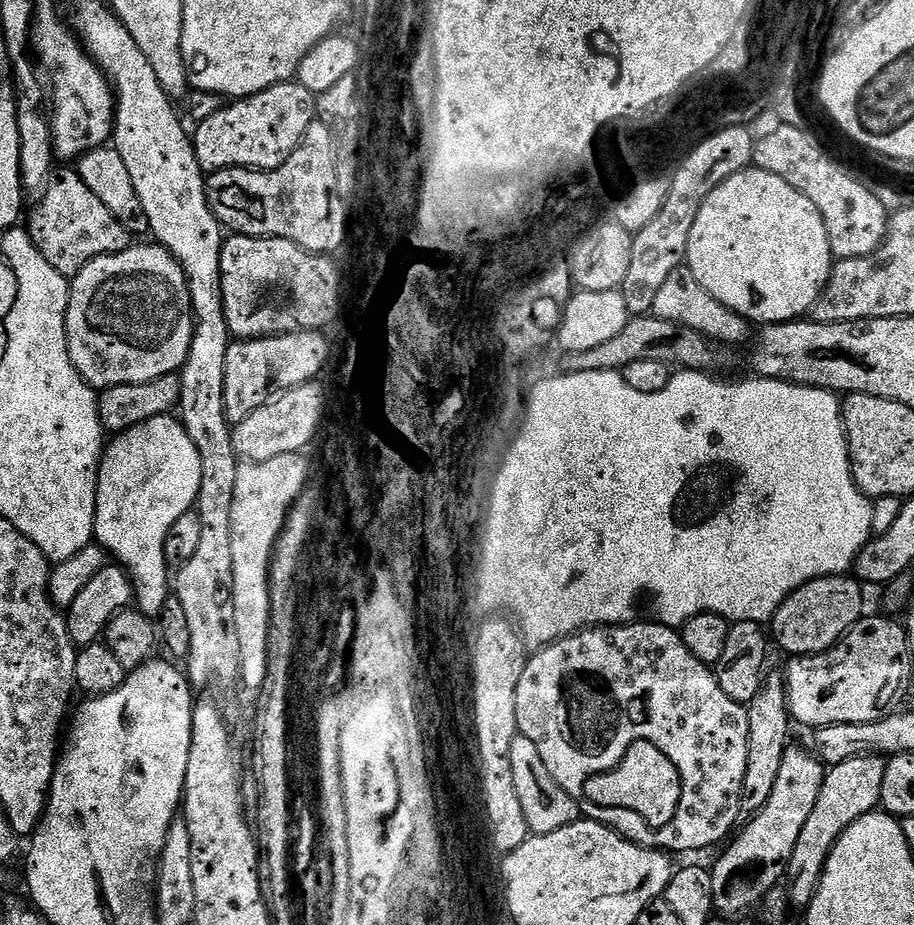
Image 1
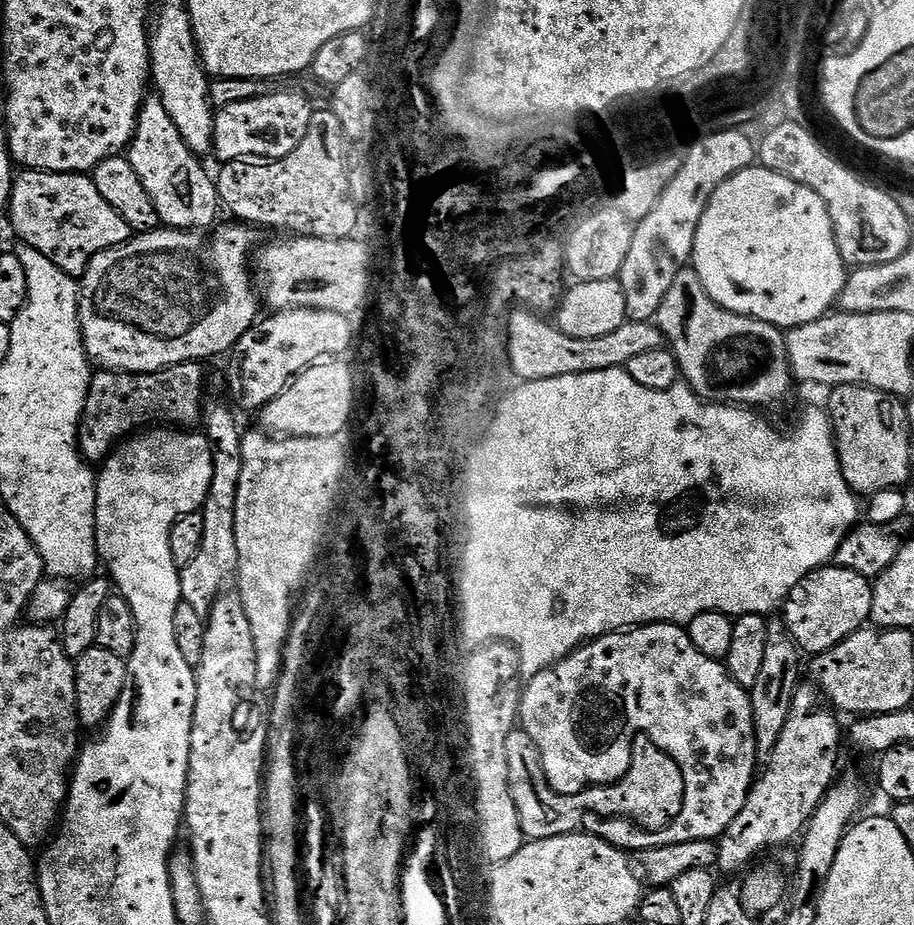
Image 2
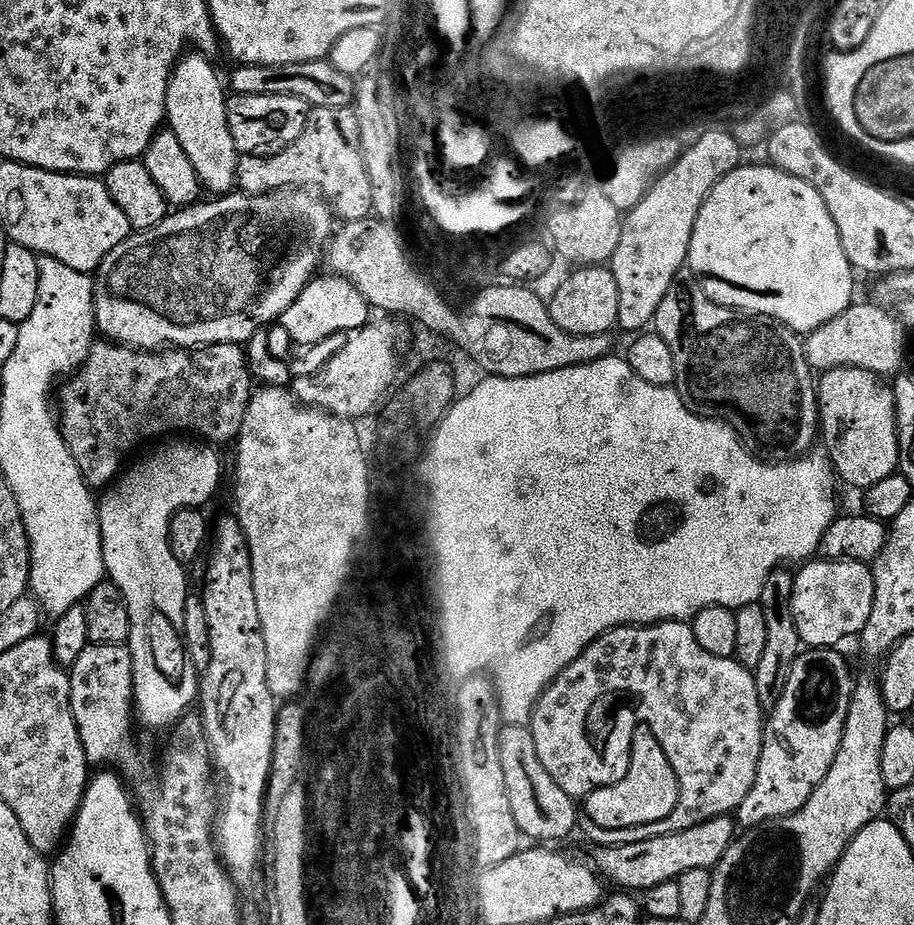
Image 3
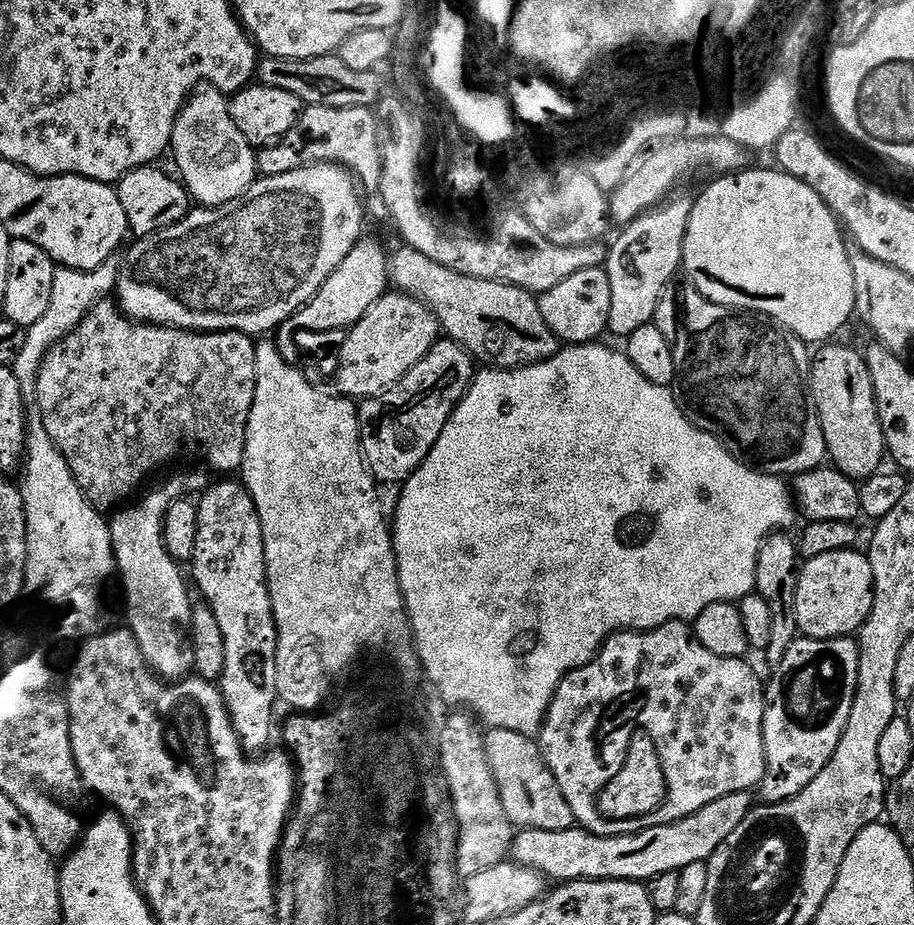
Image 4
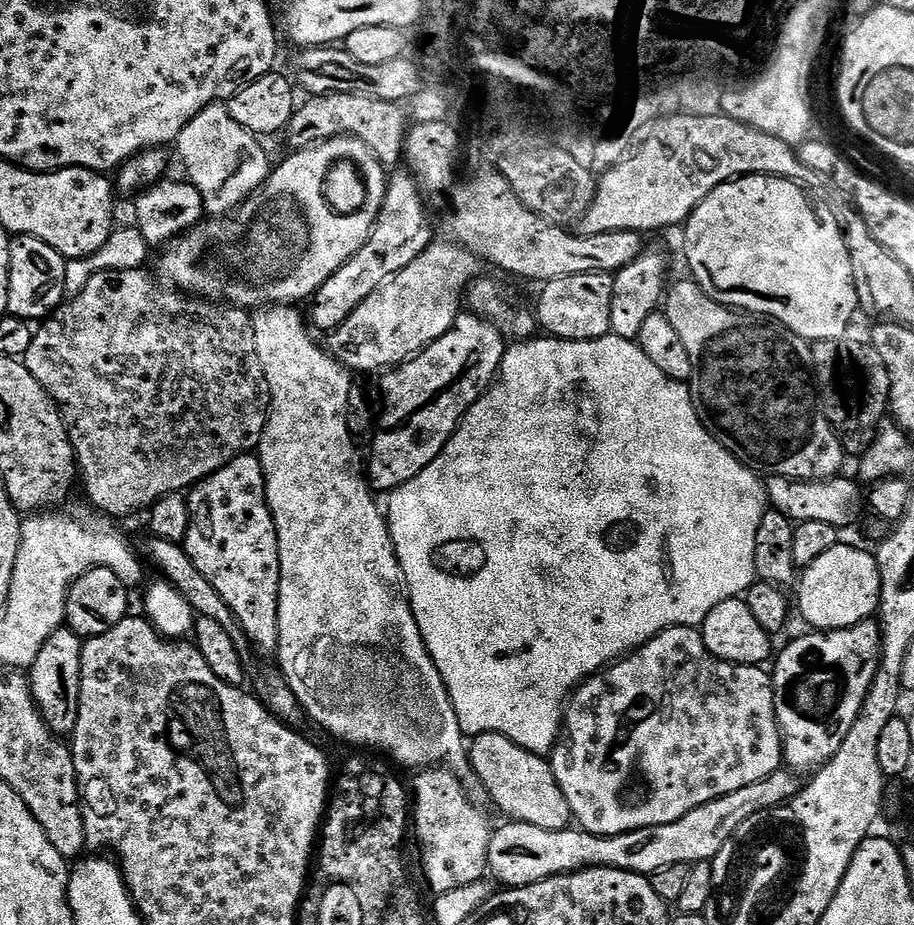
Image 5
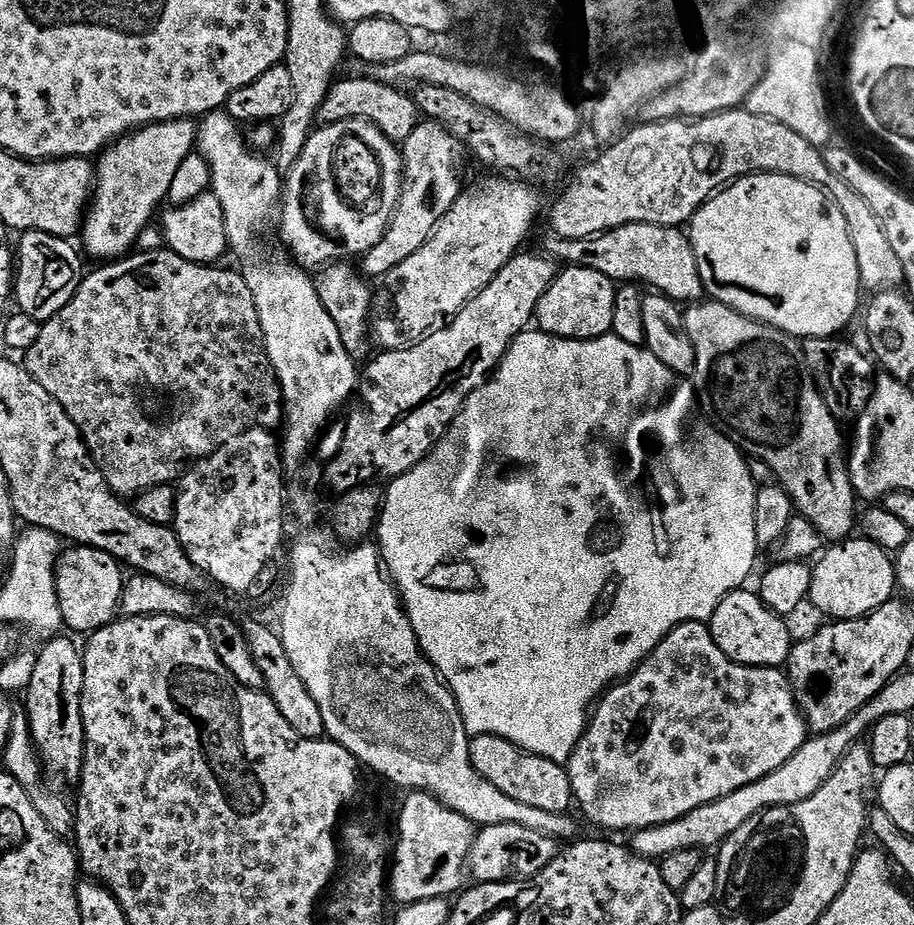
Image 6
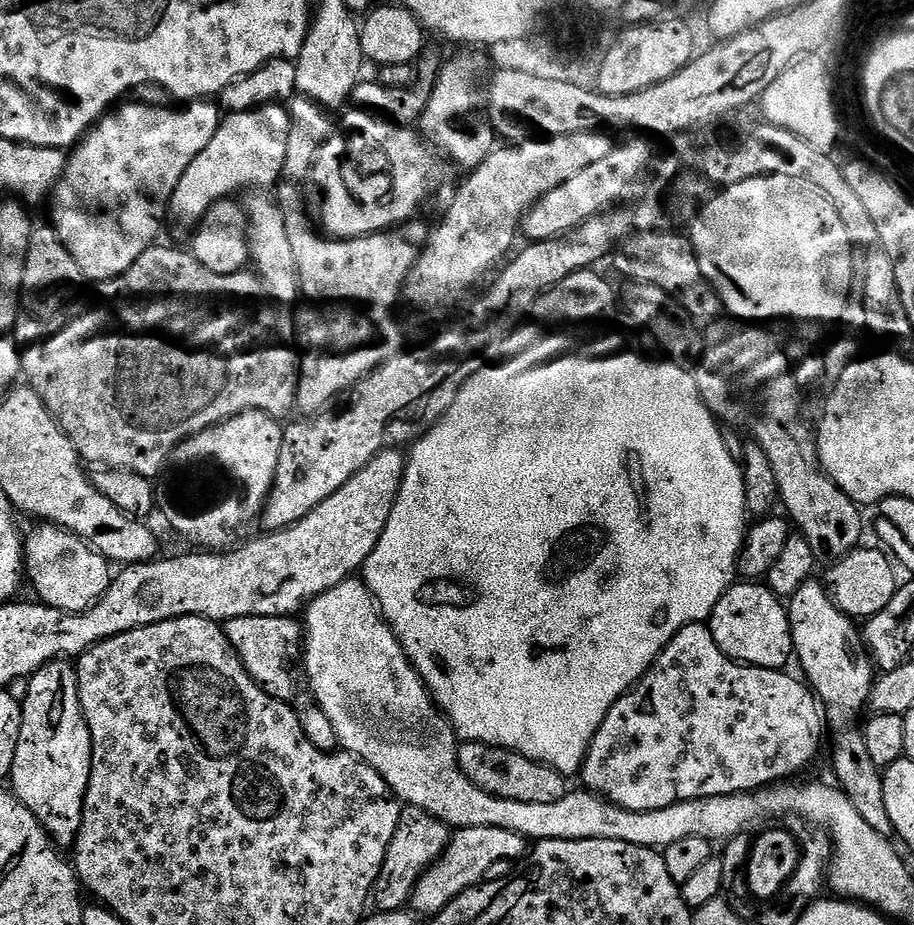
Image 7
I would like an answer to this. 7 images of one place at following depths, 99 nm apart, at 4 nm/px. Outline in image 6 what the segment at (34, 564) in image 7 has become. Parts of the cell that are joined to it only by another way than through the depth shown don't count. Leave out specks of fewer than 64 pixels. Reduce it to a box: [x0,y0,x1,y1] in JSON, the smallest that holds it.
[56,546,126,634]

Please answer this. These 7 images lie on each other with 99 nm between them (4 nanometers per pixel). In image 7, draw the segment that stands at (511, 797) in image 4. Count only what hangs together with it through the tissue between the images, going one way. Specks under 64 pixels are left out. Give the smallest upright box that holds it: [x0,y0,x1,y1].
[456,742,570,802]

